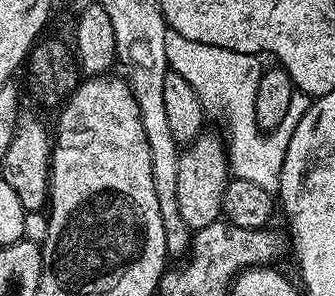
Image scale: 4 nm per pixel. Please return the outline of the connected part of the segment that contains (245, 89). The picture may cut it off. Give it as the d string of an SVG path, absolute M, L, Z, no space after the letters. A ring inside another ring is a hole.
M169 30L165 34L165 58L168 69L181 74L181 78L193 86L197 98L203 104L204 113L210 119L212 116L223 123L227 131L225 147L230 175L236 180L254 182L266 192L276 193L283 158L280 153L273 152L275 147L277 150L289 146L293 124L290 119L282 120L272 132L266 134L260 132L257 126L257 114L253 106L257 103L257 82L261 82L261 74L265 70L264 65L259 65L260 57L249 52L241 52L236 56L236 53L221 46L193 42L193 38L184 38ZM235 60L239 60L239 72L235 72Z

